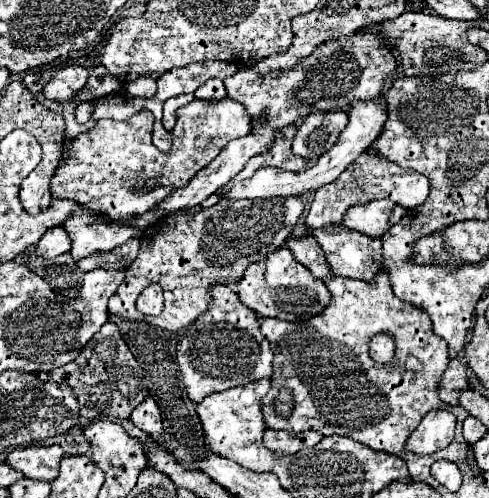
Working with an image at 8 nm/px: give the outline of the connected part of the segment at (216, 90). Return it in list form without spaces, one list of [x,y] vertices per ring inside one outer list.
[[[210,78],[208,82],[204,82],[204,86],[200,86],[194,92],[195,98],[202,98],[202,100],[216,100],[216,98],[224,98],[226,96],[226,88],[218,78]]]

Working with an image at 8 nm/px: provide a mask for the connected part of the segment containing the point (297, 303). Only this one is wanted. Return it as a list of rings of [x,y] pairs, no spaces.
[[[280,248],[268,254],[268,258],[248,266],[244,278],[238,284],[238,296],[256,314],[278,320],[308,320],[324,312],[330,304],[330,292],[320,278],[314,278],[306,266],[294,260],[288,248]]]

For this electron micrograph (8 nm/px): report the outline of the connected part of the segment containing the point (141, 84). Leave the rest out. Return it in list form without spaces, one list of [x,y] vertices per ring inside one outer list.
[[[138,78],[126,84],[126,92],[136,98],[152,98],[156,94],[156,82],[152,78]]]

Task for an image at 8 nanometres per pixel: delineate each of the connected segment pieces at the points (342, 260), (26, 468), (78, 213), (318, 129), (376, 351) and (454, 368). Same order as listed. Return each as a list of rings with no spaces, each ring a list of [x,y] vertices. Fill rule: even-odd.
[[[328,226],[324,230],[314,230],[312,234],[322,246],[328,264],[336,276],[348,276],[364,282],[374,282],[376,274],[382,270],[382,242],[378,238],[368,238],[356,230],[348,230],[344,226]]]
[[[28,446],[28,448],[16,448],[8,454],[6,462],[20,470],[26,478],[32,480],[46,480],[52,482],[58,476],[58,466],[64,456],[64,450],[60,446]]]
[[[74,204],[72,216],[64,220],[62,228],[72,240],[70,254],[76,262],[92,254],[112,252],[130,238],[142,236],[142,230],[134,226],[118,226],[116,222],[108,220],[108,216],[90,210],[86,204]]]
[[[332,110],[332,114],[310,114],[298,126],[292,150],[308,164],[316,164],[338,140],[340,132],[348,126],[348,114],[344,110]]]
[[[378,334],[370,342],[370,352],[372,352],[372,358],[378,364],[390,362],[392,360],[392,354],[394,354],[394,342],[392,342],[392,338],[388,338],[388,334]]]
[[[450,360],[448,368],[442,374],[442,382],[438,384],[440,400],[448,404],[458,404],[454,390],[465,390],[469,387],[466,368],[458,360]]]

